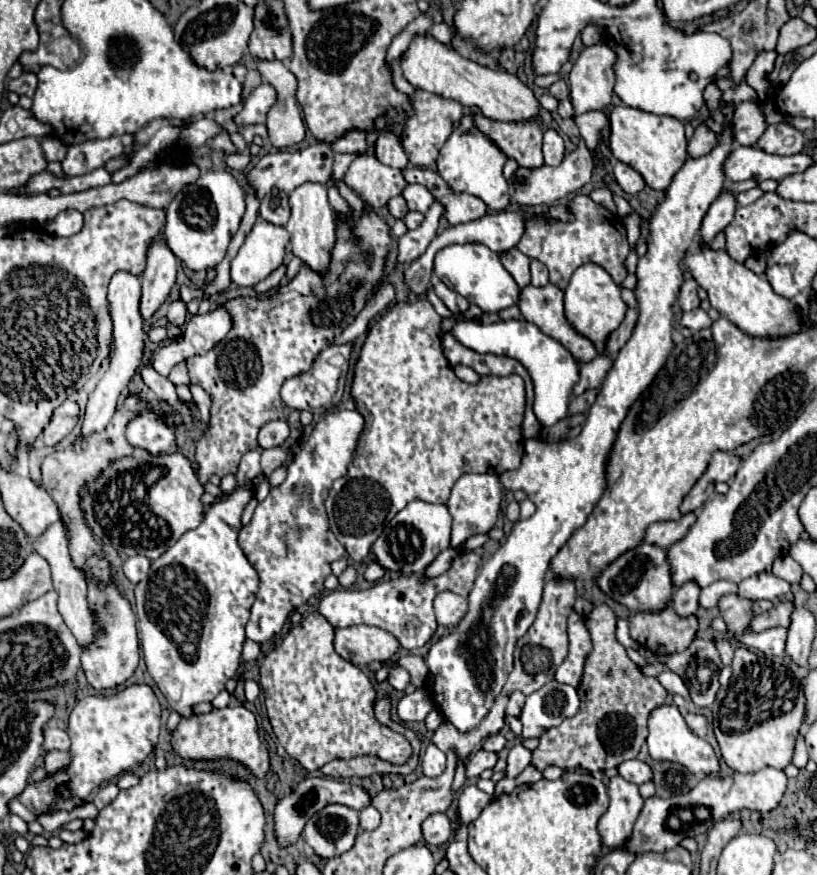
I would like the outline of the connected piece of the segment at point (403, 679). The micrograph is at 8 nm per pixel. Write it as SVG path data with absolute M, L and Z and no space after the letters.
M385 662L387 666L389 666L389 678L387 678L387 682L395 688L395 690L399 690L399 692L403 692L407 686L409 686L409 682L411 682L411 678L409 678L409 672L405 670L405 668L399 668L395 662Z

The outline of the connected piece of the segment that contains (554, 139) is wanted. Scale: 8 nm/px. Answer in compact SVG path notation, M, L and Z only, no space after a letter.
M547 130L543 136L543 156L547 166L559 166L563 160L563 140L555 130Z

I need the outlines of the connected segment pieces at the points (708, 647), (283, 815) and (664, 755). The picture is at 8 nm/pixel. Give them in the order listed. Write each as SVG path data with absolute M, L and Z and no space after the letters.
M695 638L687 650L663 656L659 660L681 676L681 680L687 684L691 702L697 708L707 708L715 702L723 662L713 642Z
M309 776L305 780L301 780L295 790L291 790L287 796L283 796L275 810L273 810L273 822L275 822L275 836L277 836L277 844L281 848L287 848L291 844L295 844L303 832L303 826L305 822L319 810L323 810L327 804L333 804L333 802L341 802L353 810L363 810L365 806L371 804L371 796L369 792L363 788L363 786L357 786L357 784L349 784L349 782L343 782L343 780L335 780L335 778L315 778L315 776Z
M661 706L651 712L649 716L649 736L647 736L647 746L649 746L649 756L653 760L669 760L683 764L691 774L697 778L703 776L717 776L719 774L719 758L711 744L699 736L695 736L689 726L685 724L683 716L679 714L677 706Z

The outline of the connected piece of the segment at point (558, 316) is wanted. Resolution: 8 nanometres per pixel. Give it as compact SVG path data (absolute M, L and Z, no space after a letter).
M547 284L543 288L535 288L535 286L527 286L521 290L521 296L519 296L519 308L521 308L521 314L525 316L527 322L533 322L543 334L559 340L567 350L571 350L571 354L579 360L579 364L585 364L585 362L591 362L597 352L595 352L595 346L585 340L583 336L579 336L565 320L565 314L563 314L563 292L559 288L555 288L553 284Z

